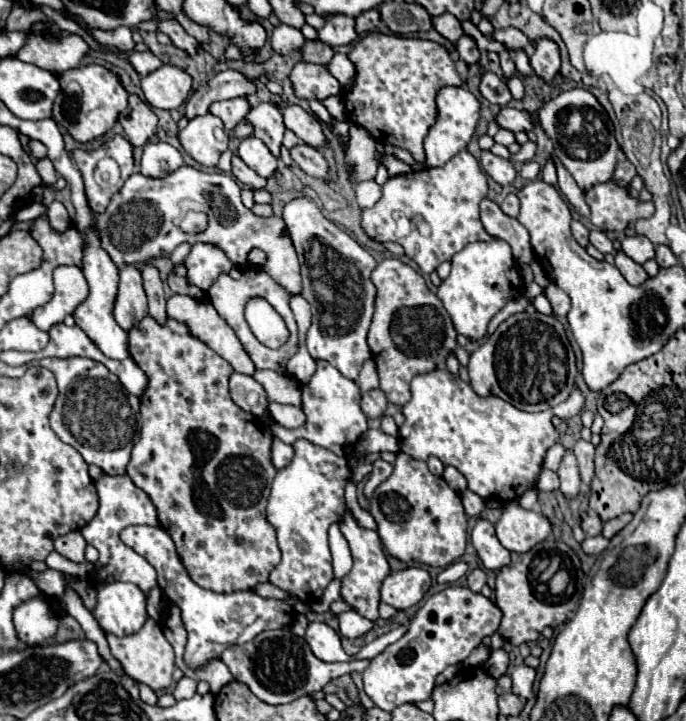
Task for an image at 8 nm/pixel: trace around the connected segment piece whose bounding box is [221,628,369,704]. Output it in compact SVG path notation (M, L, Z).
M287 628L265 630L243 646L231 646L223 652L221 660L227 664L227 668L235 680L245 682L251 688L251 692L267 704L293 702L305 694L319 692L327 682L331 682L343 674L363 672L369 666L369 660L357 660L357 662L351 660L351 662L343 662L343 664L341 662L339 664L323 662L313 656L305 638L295 636Z

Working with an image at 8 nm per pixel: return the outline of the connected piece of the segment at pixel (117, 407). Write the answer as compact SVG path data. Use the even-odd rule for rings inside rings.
M43 358L35 360L33 366L43 366L57 378L59 400L49 418L57 438L71 444L87 464L99 466L105 474L125 474L131 448L139 440L139 398L129 394L119 378L115 378L103 364L95 364L87 370L87 358Z

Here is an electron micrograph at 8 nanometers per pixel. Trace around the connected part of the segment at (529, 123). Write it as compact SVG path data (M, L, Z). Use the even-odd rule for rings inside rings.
M503 108L497 116L497 122L501 128L507 128L511 132L529 132L535 128L531 114L527 110L517 110L517 108Z

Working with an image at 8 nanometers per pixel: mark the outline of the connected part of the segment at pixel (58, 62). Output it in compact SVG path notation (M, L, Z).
M49 20L45 24L35 24L35 28L27 32L27 40L19 50L17 58L37 64L39 68L45 68L49 72L61 74L65 70L77 68L85 54L87 42L79 34L71 34L65 30L57 30L55 34L55 22Z

